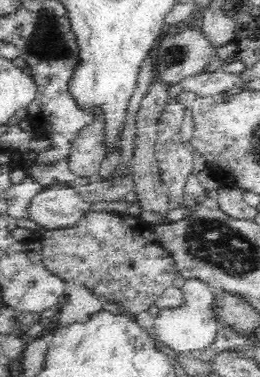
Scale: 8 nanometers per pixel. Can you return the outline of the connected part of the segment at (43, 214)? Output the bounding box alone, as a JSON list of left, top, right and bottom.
[31,183,93,230]

